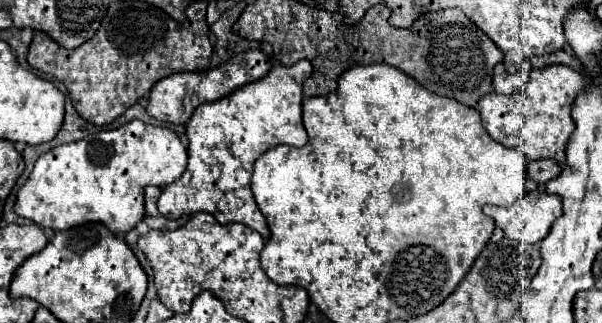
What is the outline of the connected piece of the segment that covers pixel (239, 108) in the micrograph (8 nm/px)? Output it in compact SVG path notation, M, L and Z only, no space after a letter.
M299 61L291 67L273 65L265 77L243 85L243 89L235 89L231 95L215 103L199 105L187 123L187 169L177 181L163 189L157 201L159 213L169 219L179 219L181 215L205 211L223 225L243 223L267 241L269 227L249 187L253 163L267 149L279 143L293 147L303 147L307 143L307 133L301 121L301 81L309 75L309 61Z

